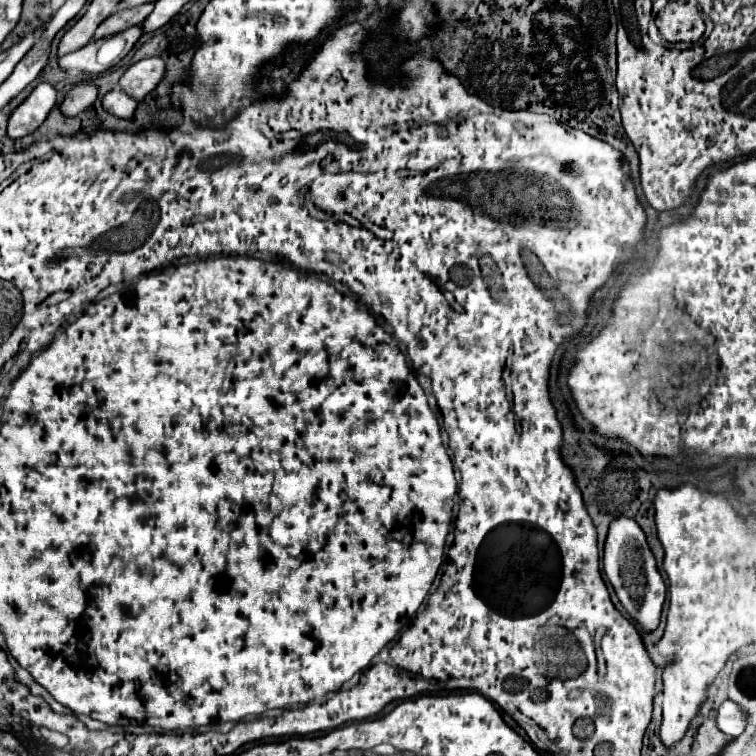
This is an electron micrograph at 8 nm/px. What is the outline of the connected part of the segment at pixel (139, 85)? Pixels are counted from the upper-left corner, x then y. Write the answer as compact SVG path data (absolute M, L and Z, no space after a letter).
M145 58L125 70L119 80L119 88L135 100L143 100L163 78L165 64L161 58Z

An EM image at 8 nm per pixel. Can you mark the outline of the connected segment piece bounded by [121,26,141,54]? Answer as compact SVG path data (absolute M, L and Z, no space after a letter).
M133 26L133 28L125 30L121 36L125 38L125 48L123 48L123 54L127 54L127 52L133 48L133 44L139 40L139 36L141 36L141 26Z

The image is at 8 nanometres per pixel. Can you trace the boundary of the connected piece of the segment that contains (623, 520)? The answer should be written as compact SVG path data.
M619 516L609 524L609 534L605 540L605 552L603 552L603 570L609 578L609 582L615 588L617 598L629 612L629 618L633 622L639 622L639 626L645 632L651 632L659 626L661 608L665 600L665 582L657 570L655 556L647 544L647 538L641 530L641 526L627 516Z

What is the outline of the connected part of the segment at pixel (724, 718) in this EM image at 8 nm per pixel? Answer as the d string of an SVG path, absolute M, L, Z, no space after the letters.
M727 700L719 708L717 726L725 734L737 738L743 734L743 728L747 728L747 712L743 712L743 708L739 708L739 704L735 704L733 700Z

